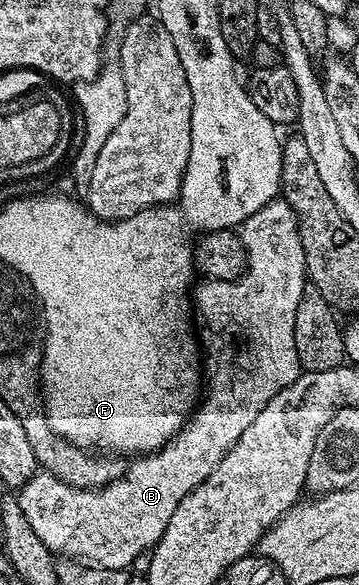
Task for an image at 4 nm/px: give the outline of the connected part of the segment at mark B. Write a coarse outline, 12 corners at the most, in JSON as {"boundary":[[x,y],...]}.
{"boundary":[[276,197],[243,222],[237,279],[193,291],[205,390],[119,478],[39,469],[19,508],[56,556],[142,560],[297,381],[309,285]]}

